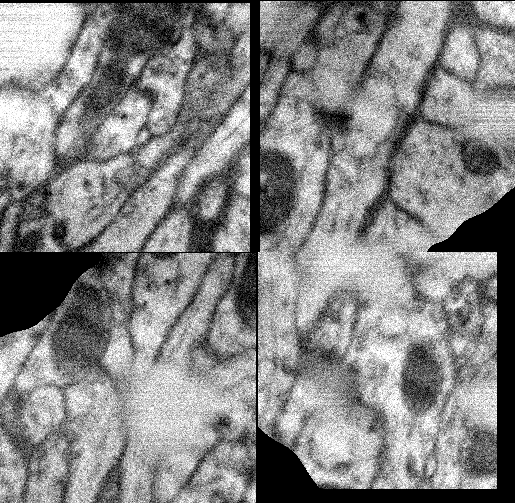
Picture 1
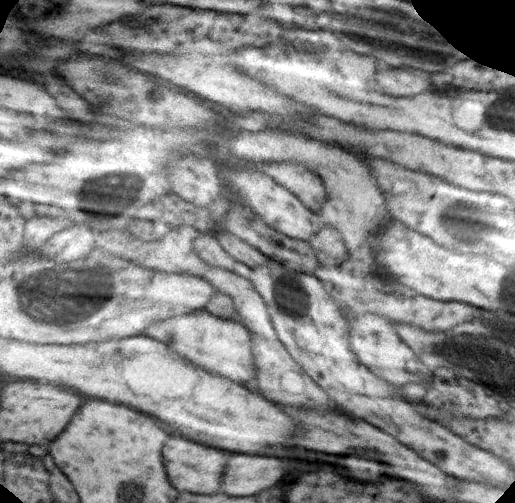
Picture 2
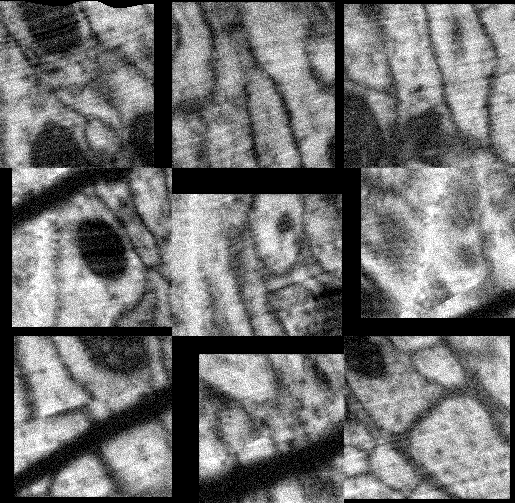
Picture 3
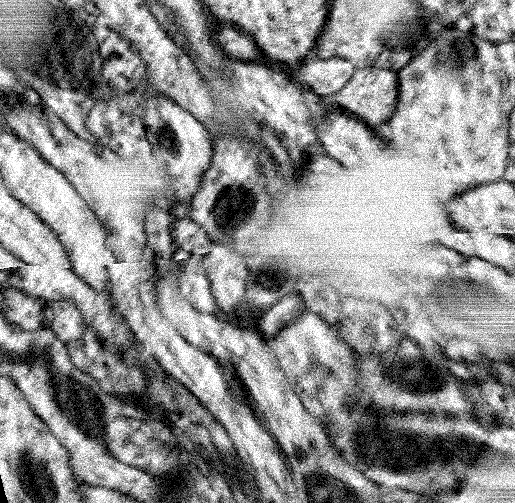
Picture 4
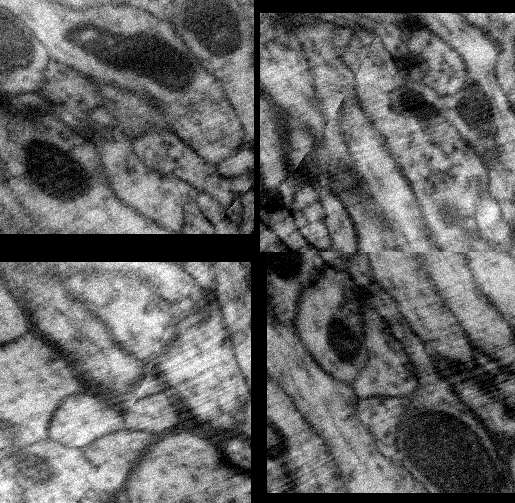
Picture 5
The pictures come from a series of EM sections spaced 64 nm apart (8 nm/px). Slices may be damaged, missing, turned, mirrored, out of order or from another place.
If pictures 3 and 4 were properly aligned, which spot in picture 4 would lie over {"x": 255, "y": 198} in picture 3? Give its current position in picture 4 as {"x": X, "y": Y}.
{"x": 204, "y": 142}

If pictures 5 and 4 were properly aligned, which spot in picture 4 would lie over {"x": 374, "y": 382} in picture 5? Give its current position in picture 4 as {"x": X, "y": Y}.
{"x": 132, "y": 110}

